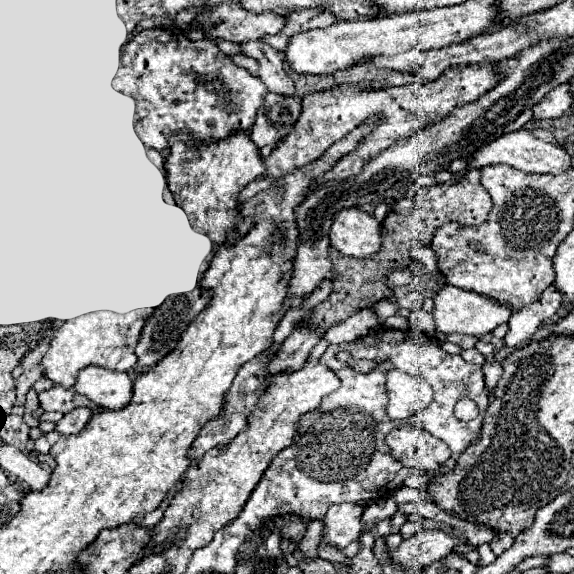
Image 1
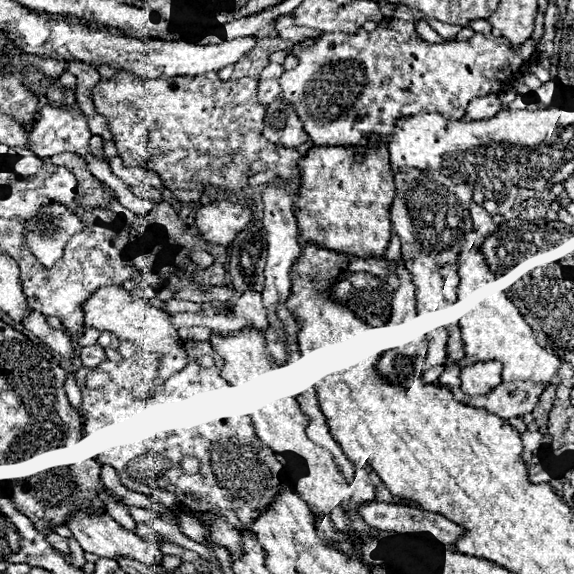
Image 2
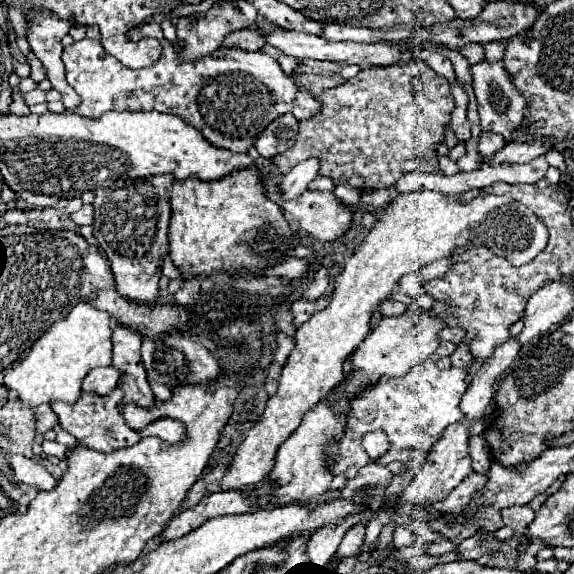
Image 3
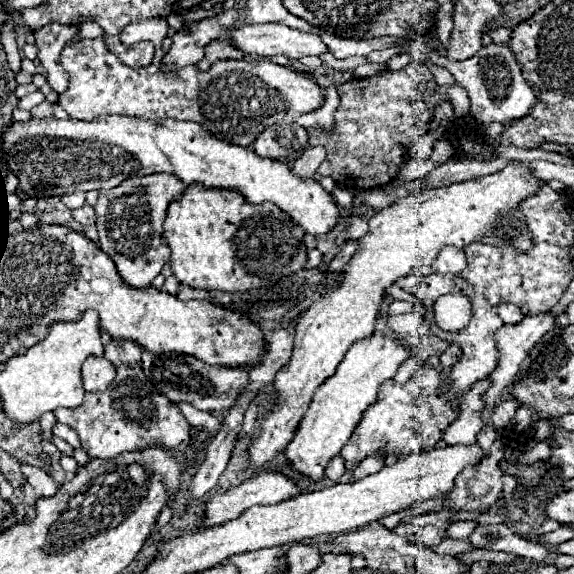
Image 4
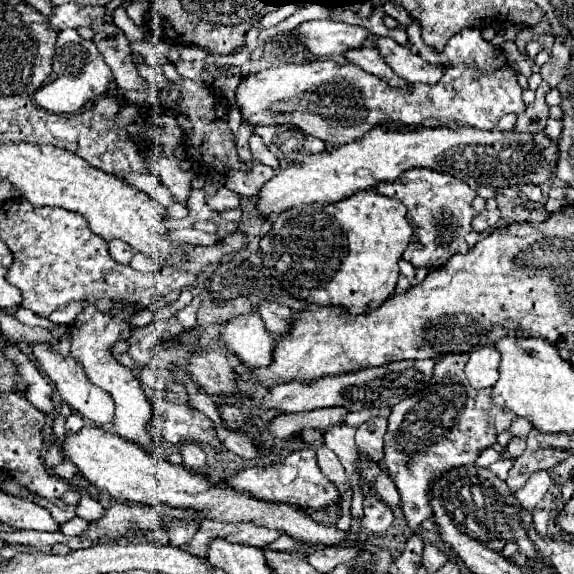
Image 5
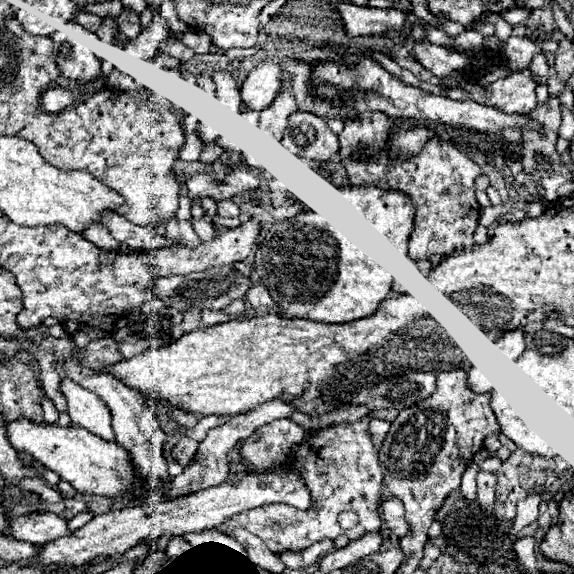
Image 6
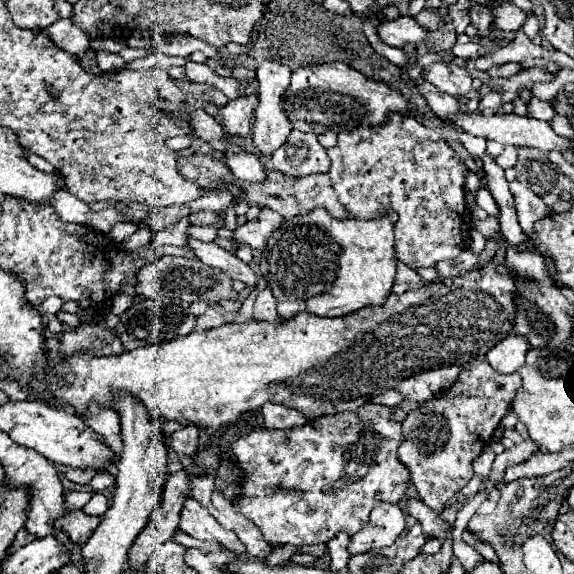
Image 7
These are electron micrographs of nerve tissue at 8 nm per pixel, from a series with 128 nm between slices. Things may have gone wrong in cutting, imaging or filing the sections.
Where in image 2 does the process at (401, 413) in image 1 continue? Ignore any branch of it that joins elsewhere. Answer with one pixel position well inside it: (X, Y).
(132, 319)

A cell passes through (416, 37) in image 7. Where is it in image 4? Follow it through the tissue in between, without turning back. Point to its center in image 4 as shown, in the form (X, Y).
(266, 40)

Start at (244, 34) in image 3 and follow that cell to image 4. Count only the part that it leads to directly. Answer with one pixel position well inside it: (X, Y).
(216, 51)

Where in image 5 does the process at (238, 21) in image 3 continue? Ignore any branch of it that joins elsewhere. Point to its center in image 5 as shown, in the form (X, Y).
(406, 64)

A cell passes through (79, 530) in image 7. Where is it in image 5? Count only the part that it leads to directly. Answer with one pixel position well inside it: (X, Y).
(22, 514)

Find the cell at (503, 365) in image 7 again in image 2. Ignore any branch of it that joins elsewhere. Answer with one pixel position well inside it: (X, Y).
(478, 380)

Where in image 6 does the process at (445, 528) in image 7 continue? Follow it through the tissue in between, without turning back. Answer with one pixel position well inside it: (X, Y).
(393, 512)

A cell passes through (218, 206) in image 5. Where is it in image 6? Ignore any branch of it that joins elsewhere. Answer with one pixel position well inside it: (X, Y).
(228, 209)

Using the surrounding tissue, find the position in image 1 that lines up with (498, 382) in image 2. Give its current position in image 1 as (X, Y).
(83, 386)

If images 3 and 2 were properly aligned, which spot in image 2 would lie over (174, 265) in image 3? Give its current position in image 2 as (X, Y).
(389, 265)

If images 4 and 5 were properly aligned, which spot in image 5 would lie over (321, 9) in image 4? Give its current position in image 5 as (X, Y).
(252, 9)

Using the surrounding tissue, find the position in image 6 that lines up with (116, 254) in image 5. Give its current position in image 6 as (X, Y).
(109, 263)

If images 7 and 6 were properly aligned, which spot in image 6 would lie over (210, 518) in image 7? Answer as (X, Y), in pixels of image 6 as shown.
(207, 522)

